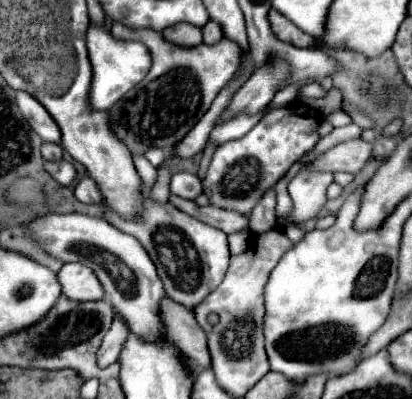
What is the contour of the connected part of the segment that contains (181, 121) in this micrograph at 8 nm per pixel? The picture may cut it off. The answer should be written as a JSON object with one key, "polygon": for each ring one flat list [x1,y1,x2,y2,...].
{"polygon":[[113,22,111,32,115,38,145,42,153,54,153,66,145,80,111,108,111,130,131,152,143,154,151,146,171,148,181,142,241,66,241,46,229,38,211,46,199,44,195,48,183,48,165,40,163,34,153,28,129,28,121,22]]}

